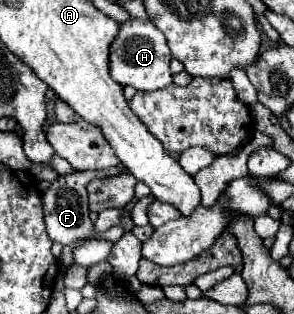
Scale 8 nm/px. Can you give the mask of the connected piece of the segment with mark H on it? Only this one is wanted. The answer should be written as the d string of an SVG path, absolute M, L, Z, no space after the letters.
M128 20L120 24L120 32L110 46L110 74L122 86L134 86L136 90L160 90L172 84L170 74L170 48L166 46L164 34L156 30L156 26L148 20Z

